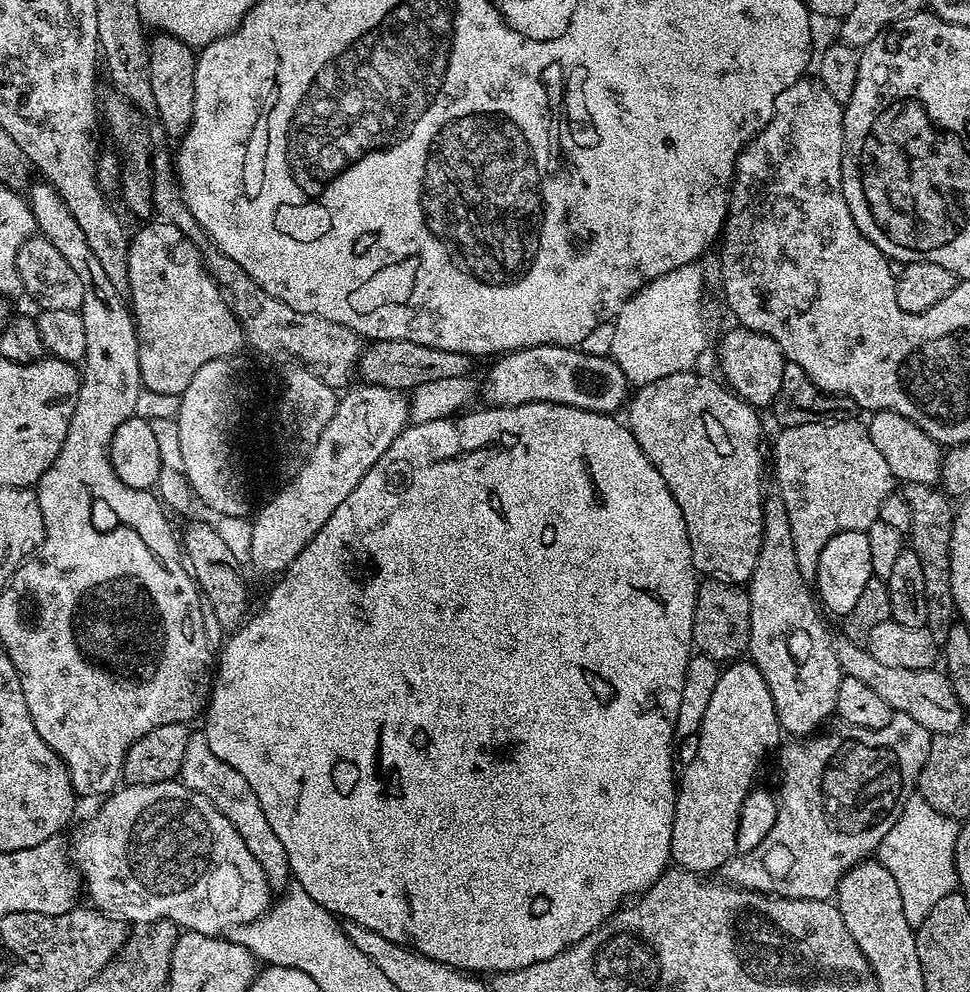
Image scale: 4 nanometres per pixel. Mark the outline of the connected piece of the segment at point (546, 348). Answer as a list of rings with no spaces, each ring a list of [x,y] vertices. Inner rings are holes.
[[[539,344],[497,355],[489,364],[492,365],[484,376],[482,396],[484,392],[488,399],[485,401],[492,406],[546,402],[616,414],[619,408],[621,411],[625,407],[630,396],[629,380],[611,355],[586,353],[580,346],[564,348],[561,344]]]

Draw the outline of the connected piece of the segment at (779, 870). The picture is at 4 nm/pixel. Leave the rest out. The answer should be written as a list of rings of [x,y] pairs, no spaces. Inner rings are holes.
[[[899,714],[893,715],[892,721],[878,730],[836,722],[836,725],[829,732],[823,732],[813,735],[805,743],[809,744],[793,758],[793,764],[785,768],[784,785],[780,788],[780,808],[775,809],[776,820],[772,823],[772,829],[766,834],[766,838],[762,838],[758,842],[758,846],[741,851],[724,865],[722,875],[727,883],[751,892],[766,892],[769,896],[785,896],[799,900],[832,900],[836,894],[836,887],[840,885],[841,878],[861,860],[869,859],[879,849],[882,838],[886,838],[890,826],[894,826],[894,822],[898,822],[898,814],[904,809],[904,803],[908,801],[909,796],[913,795],[914,789],[917,787],[920,771],[926,762],[926,754],[930,754],[933,733],[928,732],[926,726],[918,726],[918,722],[914,722],[914,718]]]

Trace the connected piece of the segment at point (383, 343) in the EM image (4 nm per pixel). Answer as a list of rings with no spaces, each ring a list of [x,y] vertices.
[[[373,340],[361,351],[358,376],[365,384],[392,388],[395,392],[403,393],[438,378],[468,376],[468,364],[470,358],[461,352],[438,350],[409,340]]]

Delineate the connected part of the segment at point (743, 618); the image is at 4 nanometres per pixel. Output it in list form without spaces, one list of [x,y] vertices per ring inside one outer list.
[[[704,578],[696,590],[696,609],[692,623],[692,643],[703,655],[717,662],[743,657],[750,642],[750,602],[741,585],[723,578]]]

